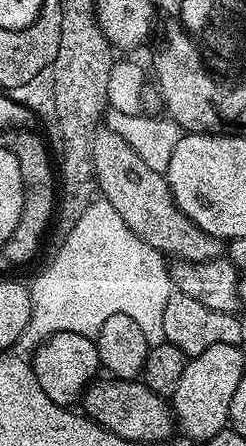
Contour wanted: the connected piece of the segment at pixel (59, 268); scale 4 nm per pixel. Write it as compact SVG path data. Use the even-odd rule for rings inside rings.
M97 197L86 209L86 213L82 213L82 217L78 217L78 225L74 225L74 229L70 229L70 237L66 237L66 241L61 247L55 248L52 260L48 263L48 268L37 277L33 283L30 283L32 292L32 312L30 313L30 321L26 325L26 329L20 334L19 350L31 352L40 343L46 341L52 334L63 333L80 333L91 337L96 336L102 329L102 321L106 321L106 317L114 317L114 313L126 313L126 317L130 317L138 324L138 329L142 329L142 337L146 337L149 347L165 342L164 330L162 329L162 316L166 314L166 301L170 301L170 297L174 294L173 276L168 276L168 267L165 256L153 249L150 245L146 245L132 232L126 225L126 221L122 221L122 217L118 217L118 209L114 209L114 205L110 205L103 197Z

